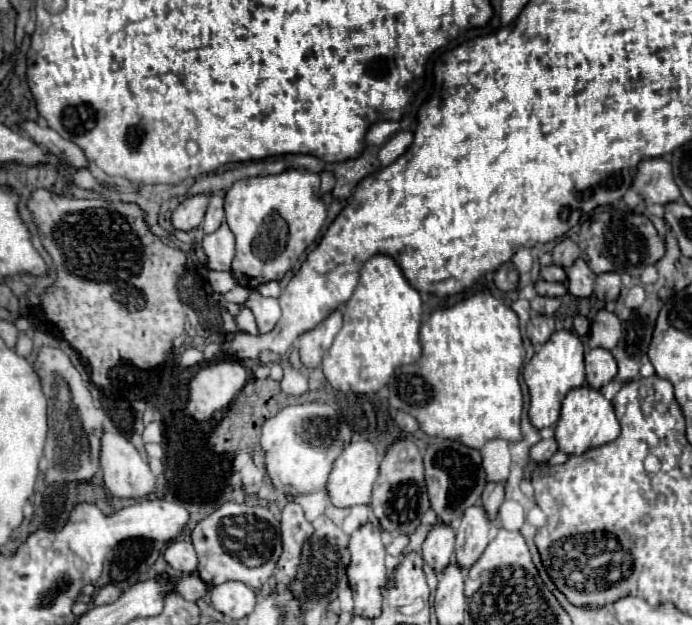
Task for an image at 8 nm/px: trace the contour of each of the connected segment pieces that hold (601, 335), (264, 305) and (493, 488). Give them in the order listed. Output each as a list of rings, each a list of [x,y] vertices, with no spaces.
[[[600,309],[592,321],[590,327],[590,347],[602,347],[602,349],[614,349],[620,339],[622,327],[616,313],[610,313],[608,309]]]
[[[250,291],[250,299],[246,301],[246,305],[252,309],[256,323],[258,323],[258,331],[260,333],[270,333],[274,329],[274,325],[280,319],[280,305],[278,299],[272,297],[262,297],[254,291]]]
[[[488,481],[486,487],[484,487],[484,493],[482,493],[482,505],[484,509],[488,511],[490,519],[496,517],[498,513],[498,507],[502,505],[504,501],[504,481]]]

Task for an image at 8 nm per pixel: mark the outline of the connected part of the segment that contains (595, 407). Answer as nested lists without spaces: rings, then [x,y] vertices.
[[[590,385],[576,387],[574,391],[568,391],[564,403],[560,421],[556,425],[556,441],[558,447],[570,455],[580,455],[592,447],[600,447],[604,443],[614,441],[620,435],[620,423],[616,419],[612,403],[602,395],[600,389],[594,389]]]

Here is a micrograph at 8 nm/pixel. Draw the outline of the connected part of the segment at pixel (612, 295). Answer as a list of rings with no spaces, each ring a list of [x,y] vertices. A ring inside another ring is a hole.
[[[602,273],[596,277],[596,295],[602,299],[602,301],[616,301],[618,295],[620,295],[620,289],[622,289],[622,281],[620,281],[620,275],[614,275],[614,273]]]

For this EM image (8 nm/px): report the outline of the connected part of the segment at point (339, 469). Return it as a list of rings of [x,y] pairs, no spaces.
[[[366,439],[352,441],[348,447],[344,447],[340,457],[334,461],[334,467],[332,467],[332,473],[328,479],[328,487],[326,487],[332,505],[354,507],[354,505],[370,503],[372,485],[378,477],[378,465],[380,465],[380,455],[376,453],[376,449],[370,441],[366,441]]]

